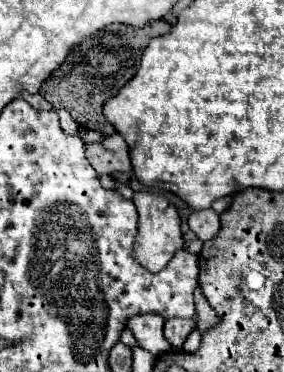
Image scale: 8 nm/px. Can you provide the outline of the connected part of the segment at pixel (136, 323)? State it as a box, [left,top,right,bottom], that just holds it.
[126,312,172,356]

